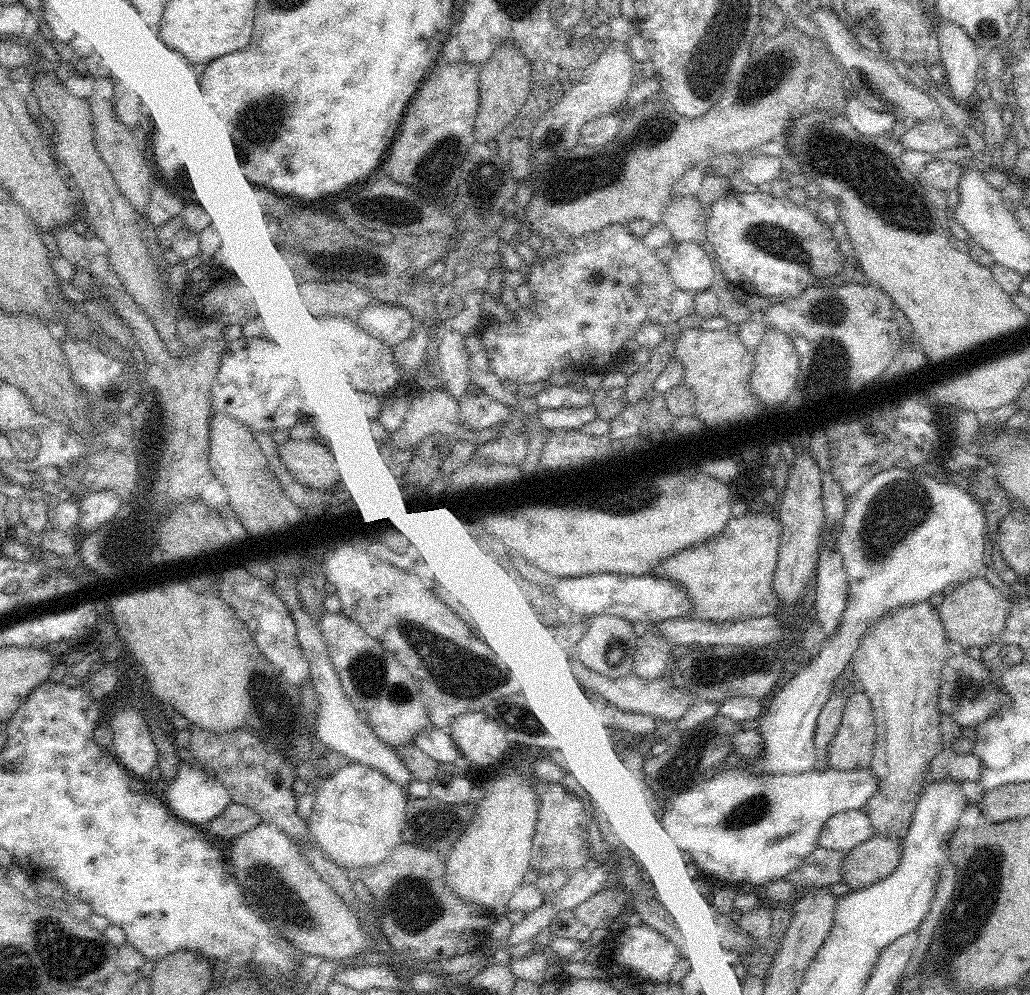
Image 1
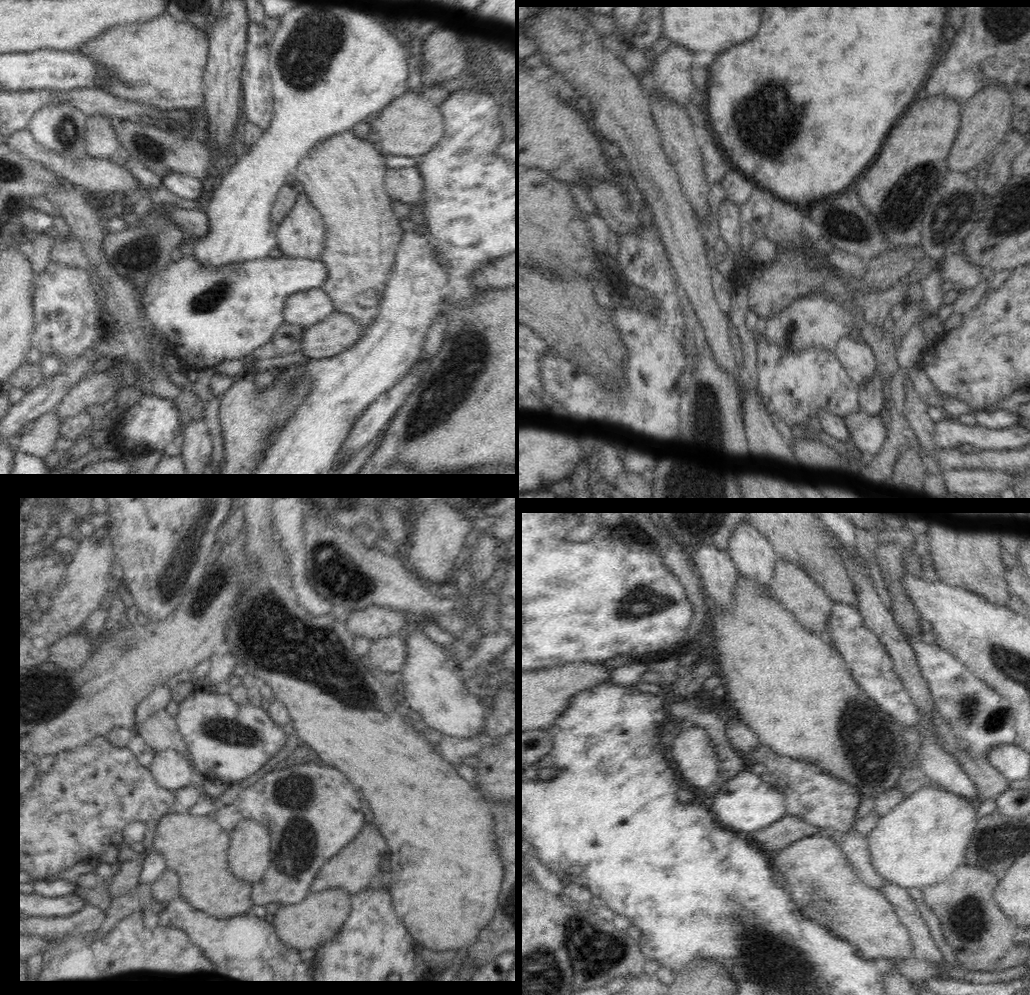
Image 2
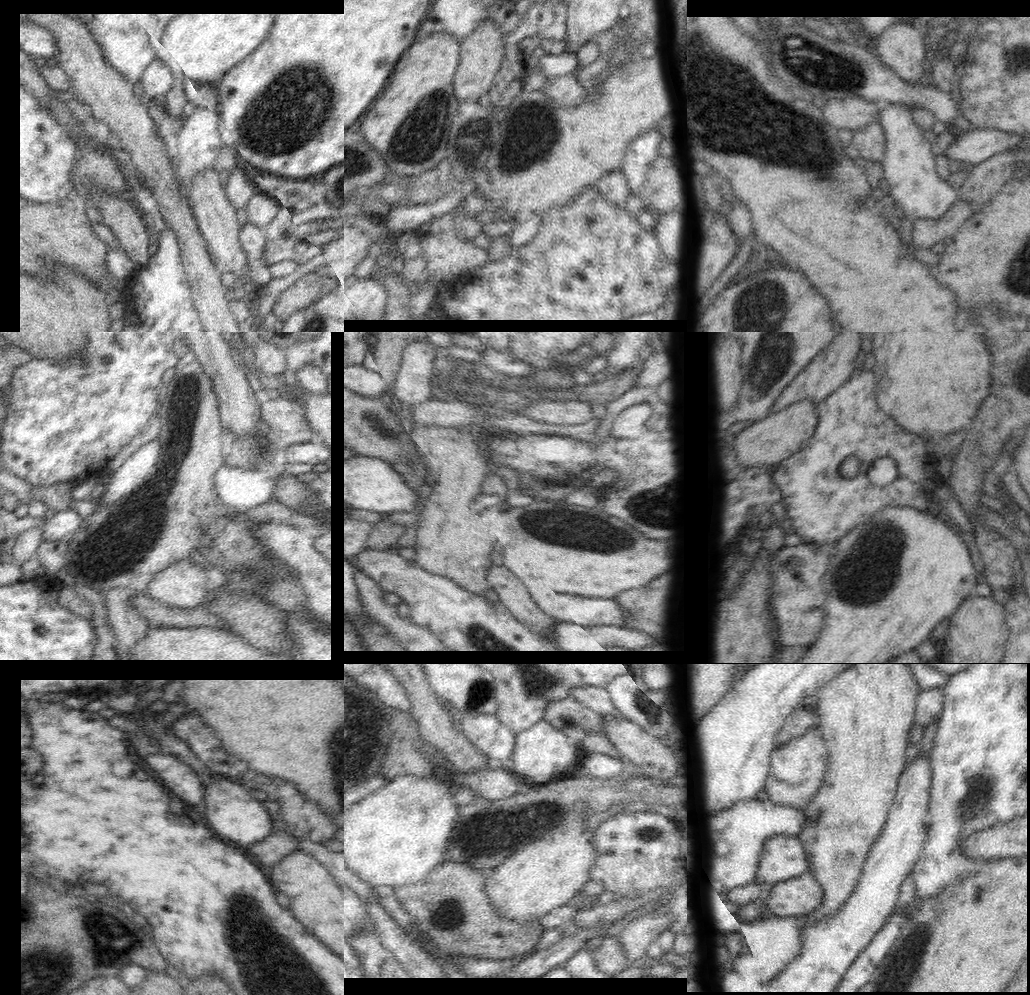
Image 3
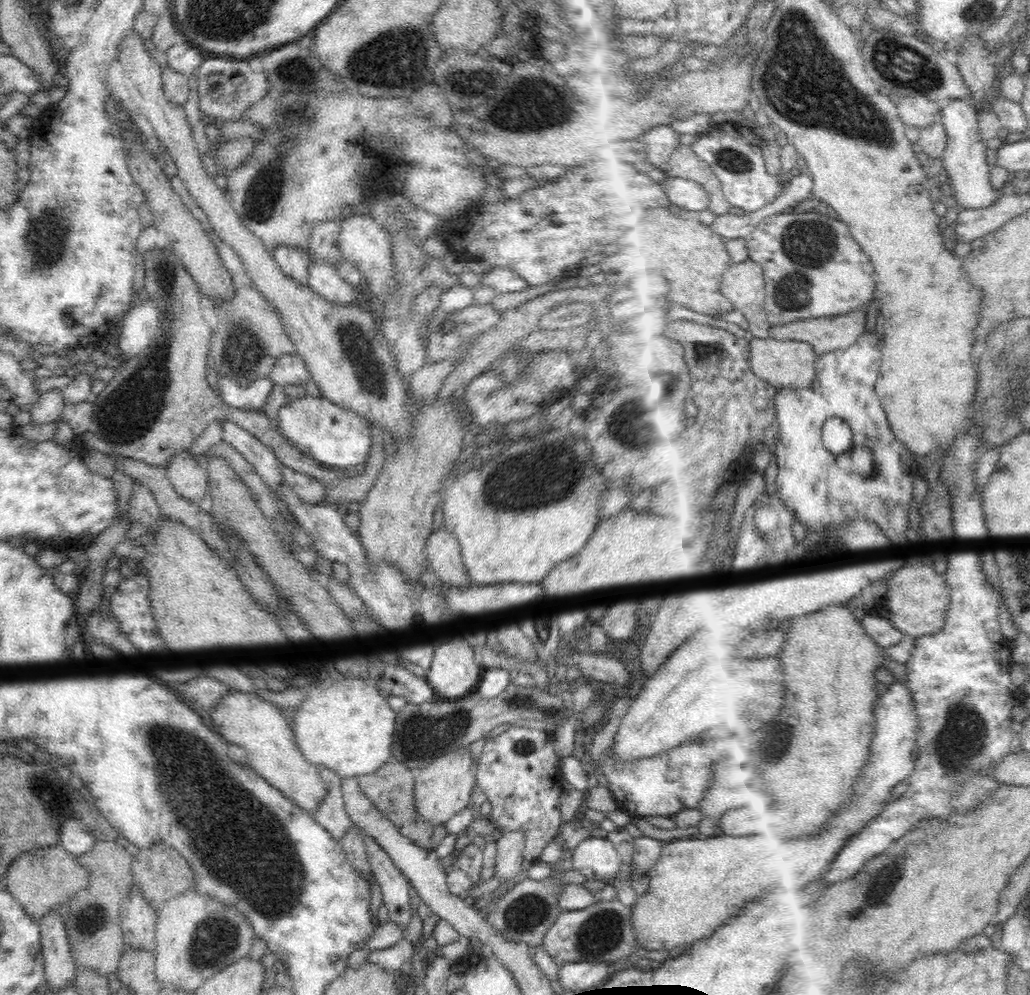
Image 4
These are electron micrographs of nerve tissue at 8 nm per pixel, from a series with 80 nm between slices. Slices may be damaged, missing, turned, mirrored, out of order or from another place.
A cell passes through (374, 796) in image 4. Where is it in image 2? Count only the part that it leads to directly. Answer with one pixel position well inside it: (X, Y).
(981, 938)

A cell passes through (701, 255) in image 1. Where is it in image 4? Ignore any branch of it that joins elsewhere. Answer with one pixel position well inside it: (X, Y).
(687, 194)

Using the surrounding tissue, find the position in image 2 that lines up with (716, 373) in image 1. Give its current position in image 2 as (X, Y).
(199, 852)

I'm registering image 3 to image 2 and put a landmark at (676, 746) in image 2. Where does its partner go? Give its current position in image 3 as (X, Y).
(153, 761)

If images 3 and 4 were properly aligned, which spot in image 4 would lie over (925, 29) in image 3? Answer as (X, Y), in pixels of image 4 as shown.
(995, 31)

